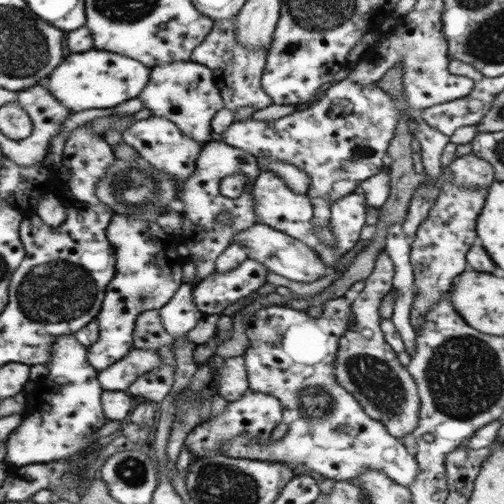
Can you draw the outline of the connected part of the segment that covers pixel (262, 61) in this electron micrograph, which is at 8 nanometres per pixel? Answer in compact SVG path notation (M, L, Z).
M237 16L232 19L213 21L213 29L206 35L206 38L192 51L190 61L203 64L213 72L214 82L222 95L224 107L236 111L242 106L254 106L259 111L273 104L273 100L264 92L261 87L261 76L266 64L267 52L264 49L249 49L241 45L235 39L235 22Z

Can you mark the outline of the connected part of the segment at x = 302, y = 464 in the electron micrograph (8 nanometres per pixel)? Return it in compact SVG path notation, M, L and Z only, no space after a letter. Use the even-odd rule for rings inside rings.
M344 296L331 298L323 302L321 314L312 317L304 312L298 302L270 304L260 308L250 316L246 324L246 336L250 347L245 352L246 373L250 390L276 396L282 404L283 422L288 424L288 432L278 442L267 444L259 442L249 434L239 434L232 440L225 440L219 449L221 454L239 459L259 460L284 464L293 473L300 474L301 468L315 471L326 479L348 481L362 475L366 469L374 469L388 476L396 484L408 487L418 477L418 464L415 455L408 452L406 446L377 420L370 418L362 411L361 405L348 393L334 377L334 362L339 344L344 333L350 330L353 312L350 302Z

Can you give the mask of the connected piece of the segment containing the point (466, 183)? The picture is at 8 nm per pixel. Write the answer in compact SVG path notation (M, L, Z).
M472 152L456 157L449 167L453 172L453 183L459 187L488 188L495 181L493 166Z

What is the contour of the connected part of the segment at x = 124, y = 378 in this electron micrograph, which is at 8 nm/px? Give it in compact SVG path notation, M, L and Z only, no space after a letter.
M133 348L122 360L118 360L109 368L100 371L97 380L100 381L103 391L124 392L140 376L156 370L158 367L164 367L161 363L160 351Z

